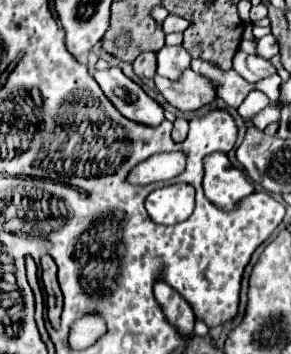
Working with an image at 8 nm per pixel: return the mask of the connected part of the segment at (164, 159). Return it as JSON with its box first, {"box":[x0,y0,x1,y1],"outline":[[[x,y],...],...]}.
{"box":[129,153,185,185],"outline":[[[161,153],[149,157],[147,163],[141,163],[129,173],[129,183],[147,185],[153,181],[167,181],[177,177],[185,169],[185,155],[183,153]]]}

